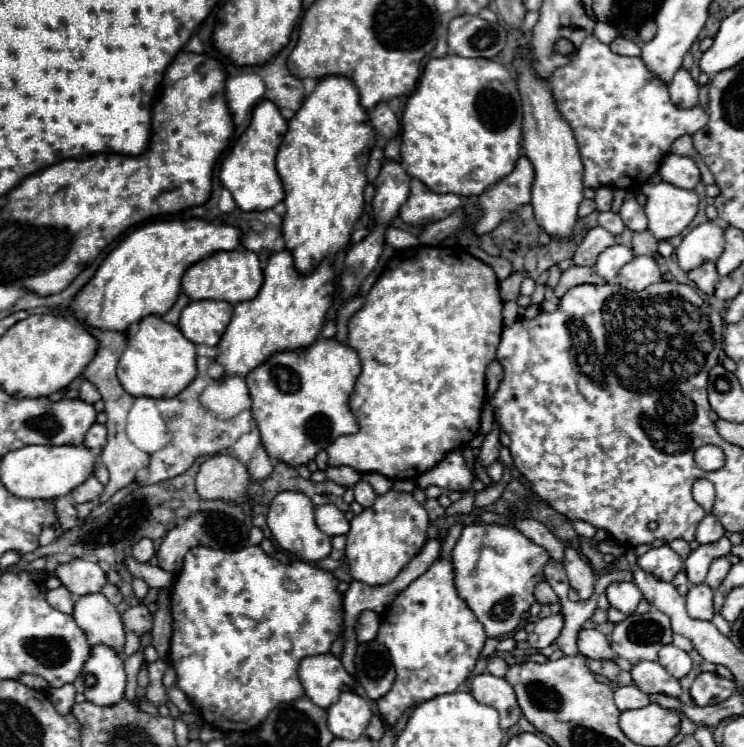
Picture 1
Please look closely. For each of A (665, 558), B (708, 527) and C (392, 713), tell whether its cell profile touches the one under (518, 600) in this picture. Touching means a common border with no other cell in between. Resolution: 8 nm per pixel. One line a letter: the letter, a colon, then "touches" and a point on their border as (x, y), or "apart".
A: apart
B: apart
C: touches (466, 601)

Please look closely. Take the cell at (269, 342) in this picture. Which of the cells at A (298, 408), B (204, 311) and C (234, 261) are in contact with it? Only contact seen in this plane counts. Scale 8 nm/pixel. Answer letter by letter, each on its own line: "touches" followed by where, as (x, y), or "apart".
A: touches (281, 351)
B: touches (226, 326)
C: touches (258, 290)

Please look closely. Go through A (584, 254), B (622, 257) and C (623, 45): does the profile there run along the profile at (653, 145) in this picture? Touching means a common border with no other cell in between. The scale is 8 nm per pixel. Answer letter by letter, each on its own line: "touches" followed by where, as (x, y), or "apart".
A: apart
B: apart
C: touches (620, 54)

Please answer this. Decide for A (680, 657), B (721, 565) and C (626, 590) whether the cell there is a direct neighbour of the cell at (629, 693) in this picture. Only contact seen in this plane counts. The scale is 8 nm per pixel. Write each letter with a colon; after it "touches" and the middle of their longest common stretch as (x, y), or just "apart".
A: apart
B: apart
C: apart

